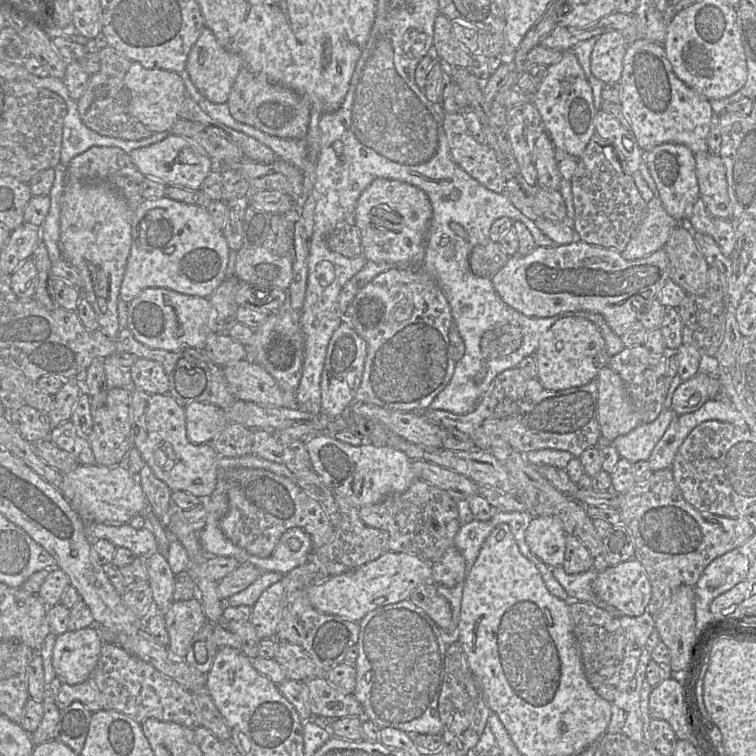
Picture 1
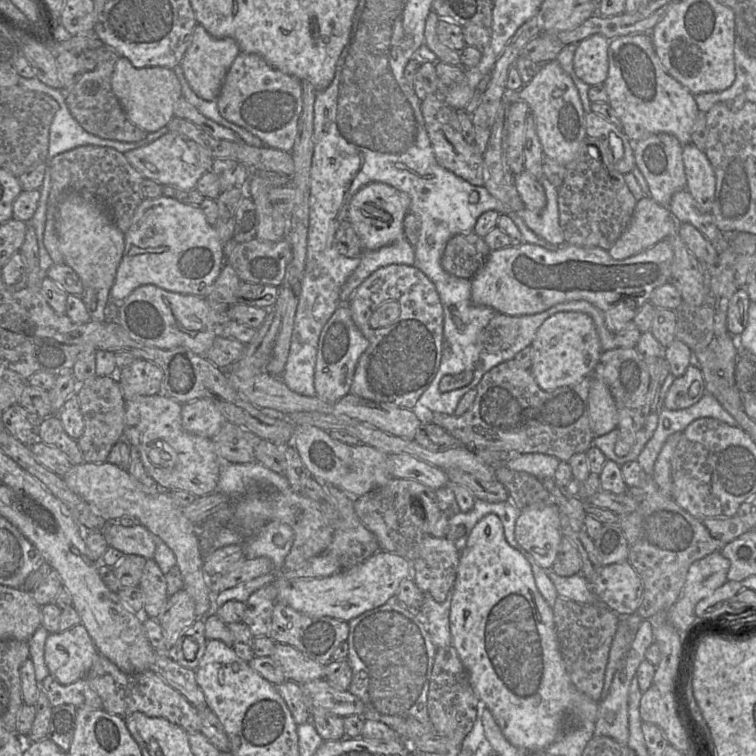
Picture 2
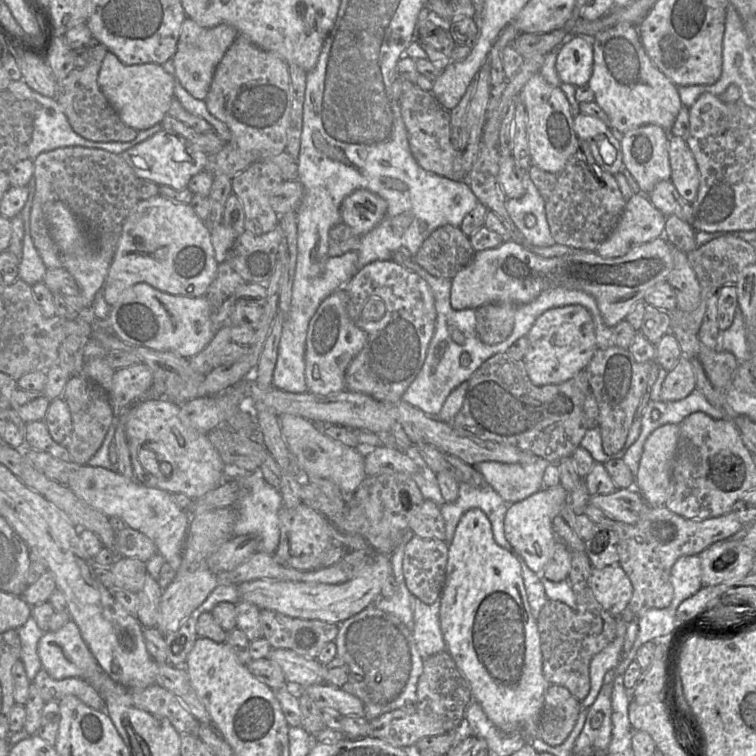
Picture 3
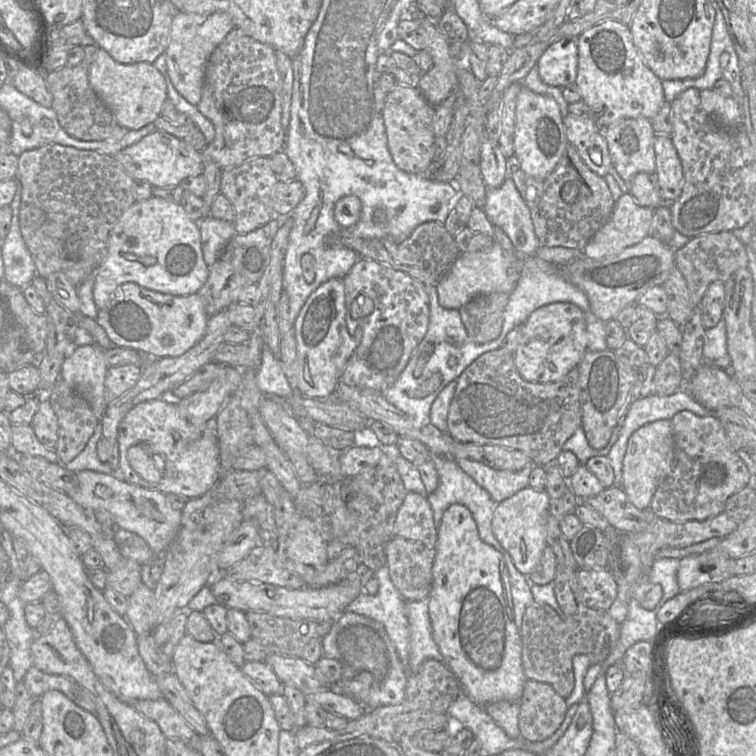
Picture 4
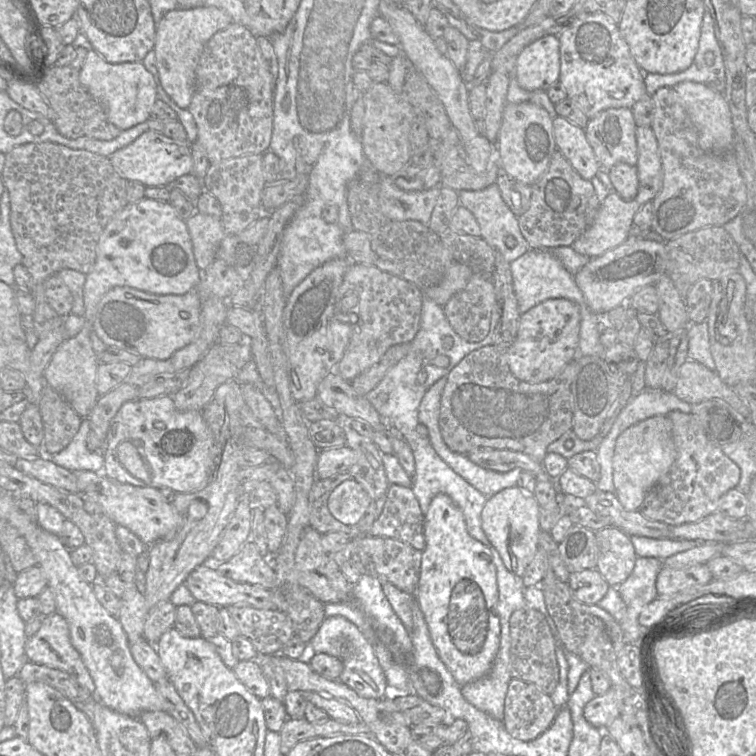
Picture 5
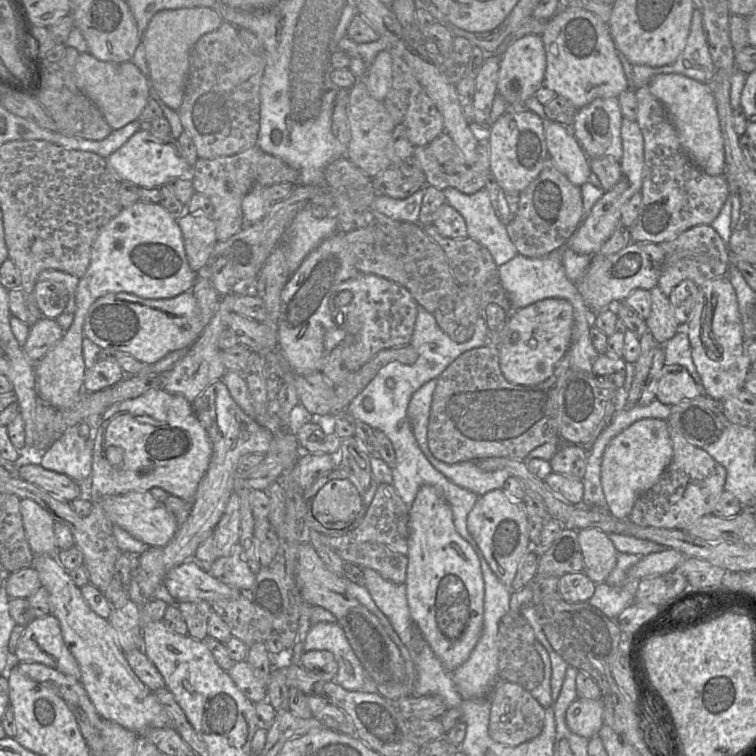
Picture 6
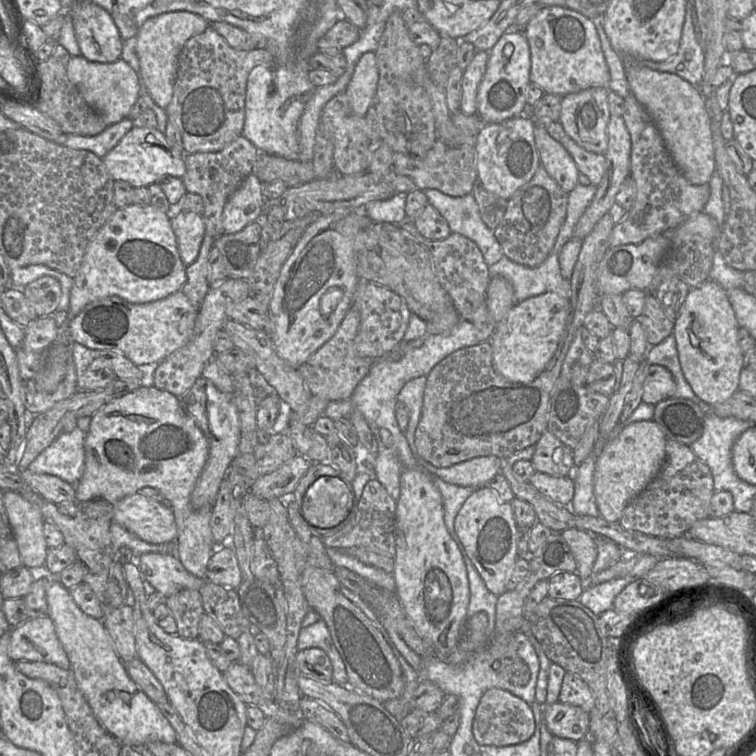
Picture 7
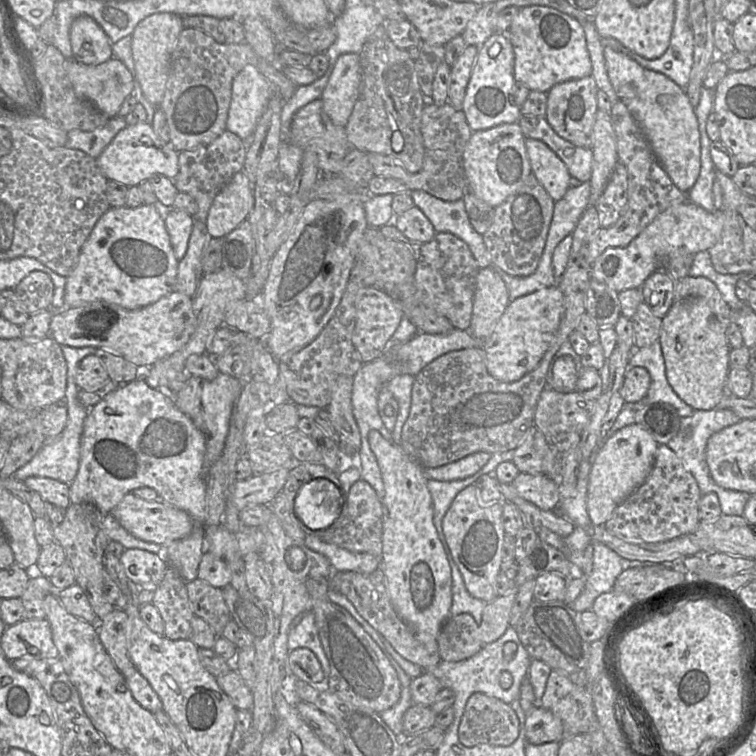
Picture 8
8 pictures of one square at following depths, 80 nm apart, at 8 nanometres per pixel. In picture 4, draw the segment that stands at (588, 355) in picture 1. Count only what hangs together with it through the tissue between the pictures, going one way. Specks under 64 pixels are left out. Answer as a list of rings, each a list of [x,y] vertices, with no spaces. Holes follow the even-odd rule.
[[[556,302],[533,311],[521,325],[521,341],[513,353],[521,377],[531,383],[552,383],[576,368],[587,352],[586,321],[580,308]]]

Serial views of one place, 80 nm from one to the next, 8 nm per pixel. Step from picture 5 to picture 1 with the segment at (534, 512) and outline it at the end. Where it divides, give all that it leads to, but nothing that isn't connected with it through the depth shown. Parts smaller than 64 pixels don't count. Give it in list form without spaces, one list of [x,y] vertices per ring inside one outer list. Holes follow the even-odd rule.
[[[549,515],[532,517],[525,532],[530,550],[549,567],[562,565],[566,537],[561,521]]]

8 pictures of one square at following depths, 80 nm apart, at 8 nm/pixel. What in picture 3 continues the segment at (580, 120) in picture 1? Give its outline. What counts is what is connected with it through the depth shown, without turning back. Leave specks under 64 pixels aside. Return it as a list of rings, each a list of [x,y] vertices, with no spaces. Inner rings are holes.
[[[535,73],[523,85],[518,97],[526,110],[526,132],[532,166],[558,174],[580,145],[575,131],[575,113],[566,94]]]

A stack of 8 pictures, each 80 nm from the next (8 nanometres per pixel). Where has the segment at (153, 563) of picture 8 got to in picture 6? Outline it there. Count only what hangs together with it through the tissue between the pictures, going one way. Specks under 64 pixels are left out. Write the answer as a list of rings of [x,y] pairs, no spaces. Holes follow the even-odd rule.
[[[186,561],[170,570],[163,585],[176,602],[203,600],[211,603],[222,599],[236,599],[243,593],[219,581],[193,561]]]

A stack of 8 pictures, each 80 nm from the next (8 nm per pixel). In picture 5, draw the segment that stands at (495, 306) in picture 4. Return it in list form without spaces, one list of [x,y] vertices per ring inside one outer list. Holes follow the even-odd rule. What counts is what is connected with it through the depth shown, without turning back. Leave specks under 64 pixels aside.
[[[473,275],[467,285],[442,306],[456,334],[468,341],[479,342],[490,332],[492,312],[497,305],[490,280]]]

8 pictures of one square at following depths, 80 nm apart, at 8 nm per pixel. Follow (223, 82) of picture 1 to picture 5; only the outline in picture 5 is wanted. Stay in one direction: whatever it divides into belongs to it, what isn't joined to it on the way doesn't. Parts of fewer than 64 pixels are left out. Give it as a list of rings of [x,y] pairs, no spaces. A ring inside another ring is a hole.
[[[213,6],[182,9],[165,13],[156,24],[153,51],[159,81],[164,91],[181,109],[187,109],[195,90],[196,68],[208,40],[233,22],[224,10]]]

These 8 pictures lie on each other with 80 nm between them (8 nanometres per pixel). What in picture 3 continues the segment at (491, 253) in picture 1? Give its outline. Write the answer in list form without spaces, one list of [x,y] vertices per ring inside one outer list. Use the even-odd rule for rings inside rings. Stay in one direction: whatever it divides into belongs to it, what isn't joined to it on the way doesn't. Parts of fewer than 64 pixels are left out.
[[[441,226],[425,239],[413,259],[430,275],[436,278],[452,279],[472,261],[476,252],[496,248],[503,242],[503,238],[498,233],[485,227],[481,227],[468,236],[458,227]]]

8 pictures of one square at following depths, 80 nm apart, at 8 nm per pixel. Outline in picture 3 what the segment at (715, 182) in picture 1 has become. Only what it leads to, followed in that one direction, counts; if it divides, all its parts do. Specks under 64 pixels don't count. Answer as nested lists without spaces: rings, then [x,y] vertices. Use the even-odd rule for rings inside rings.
[[[670,136],[668,153],[670,181],[682,198],[688,203],[693,203],[700,185],[700,172],[694,155],[680,136]]]

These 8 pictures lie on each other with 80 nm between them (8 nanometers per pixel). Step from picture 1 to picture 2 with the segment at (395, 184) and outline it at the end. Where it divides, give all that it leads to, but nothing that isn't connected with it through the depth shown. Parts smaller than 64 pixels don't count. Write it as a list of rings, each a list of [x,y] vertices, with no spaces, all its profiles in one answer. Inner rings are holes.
[[[372,182],[355,193],[350,201],[346,219],[355,228],[363,251],[377,250],[404,237],[403,223],[410,202],[408,194],[380,182]]]

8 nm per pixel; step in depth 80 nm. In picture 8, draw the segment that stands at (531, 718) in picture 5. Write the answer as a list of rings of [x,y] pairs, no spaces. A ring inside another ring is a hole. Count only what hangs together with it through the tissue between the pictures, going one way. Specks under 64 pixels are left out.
[[[482,693],[469,697],[458,728],[460,742],[465,746],[487,744],[509,746],[522,735],[522,709],[518,701],[510,704]]]

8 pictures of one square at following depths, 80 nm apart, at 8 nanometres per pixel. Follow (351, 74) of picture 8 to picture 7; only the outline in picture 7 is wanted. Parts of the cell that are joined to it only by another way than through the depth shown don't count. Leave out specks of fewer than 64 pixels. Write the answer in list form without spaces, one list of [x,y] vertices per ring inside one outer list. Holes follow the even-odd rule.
[[[374,52],[363,54],[356,63],[344,93],[352,113],[364,116],[372,105],[379,81],[379,70]]]

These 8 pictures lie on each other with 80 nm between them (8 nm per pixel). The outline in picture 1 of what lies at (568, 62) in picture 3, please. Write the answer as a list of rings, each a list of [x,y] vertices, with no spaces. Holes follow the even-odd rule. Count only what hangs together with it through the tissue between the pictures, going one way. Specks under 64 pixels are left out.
[[[618,31],[598,36],[591,53],[591,74],[604,84],[617,84],[629,40]]]

